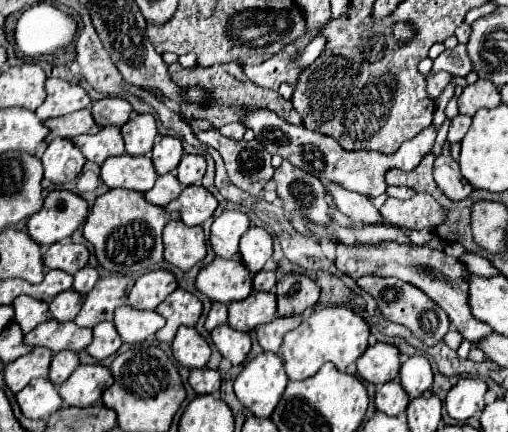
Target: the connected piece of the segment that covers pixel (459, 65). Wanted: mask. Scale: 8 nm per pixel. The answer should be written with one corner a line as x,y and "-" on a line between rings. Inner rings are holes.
459,43
454,49
445,49
433,61
431,72
436,73
439,70
465,78
473,70
466,45

